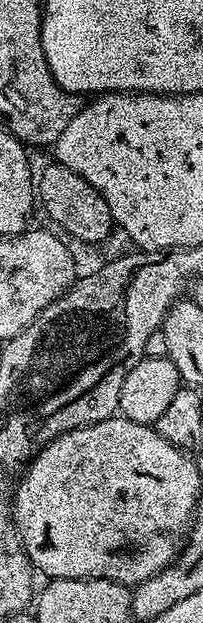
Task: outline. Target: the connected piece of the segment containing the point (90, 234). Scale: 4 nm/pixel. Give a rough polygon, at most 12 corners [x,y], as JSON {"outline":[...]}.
{"outline":[[51,163],[36,197],[67,238],[94,247],[115,226],[100,191]]}

